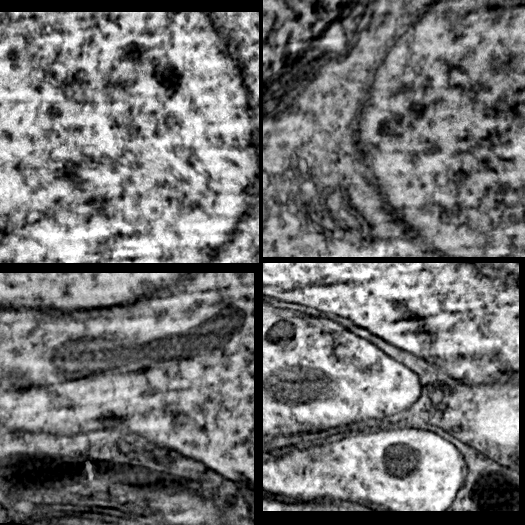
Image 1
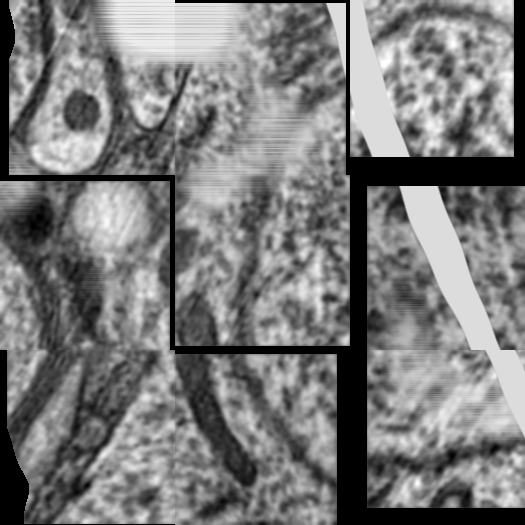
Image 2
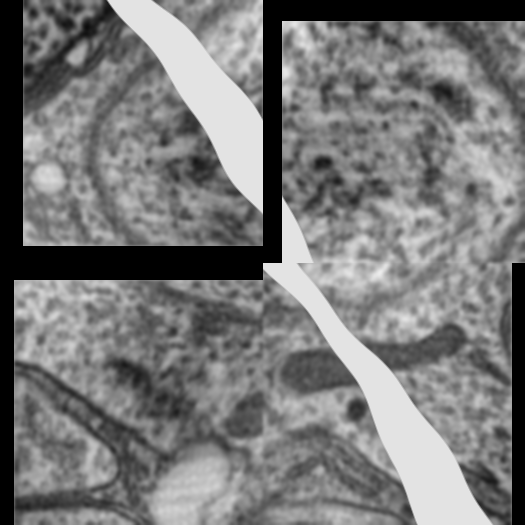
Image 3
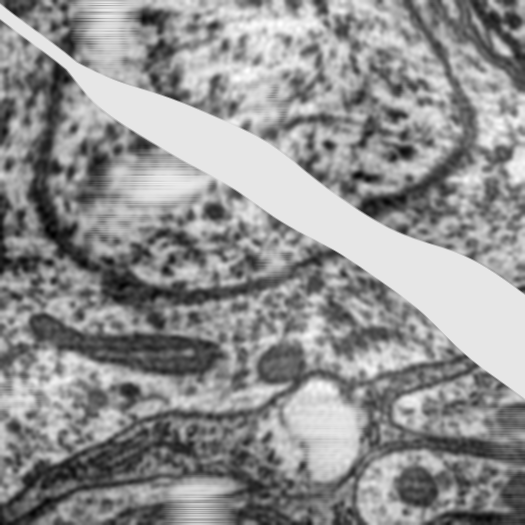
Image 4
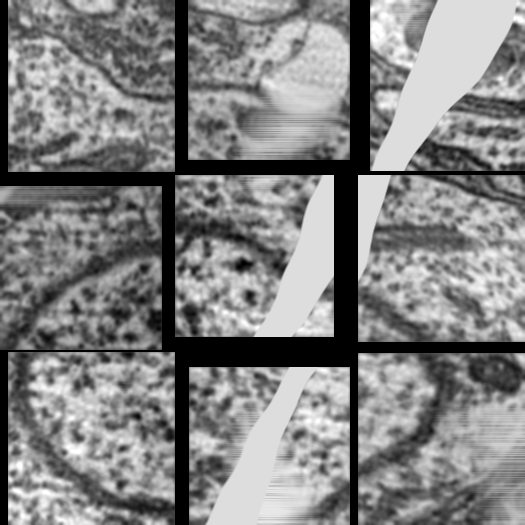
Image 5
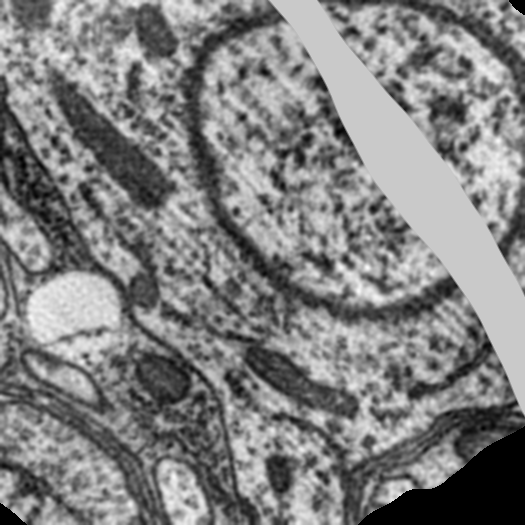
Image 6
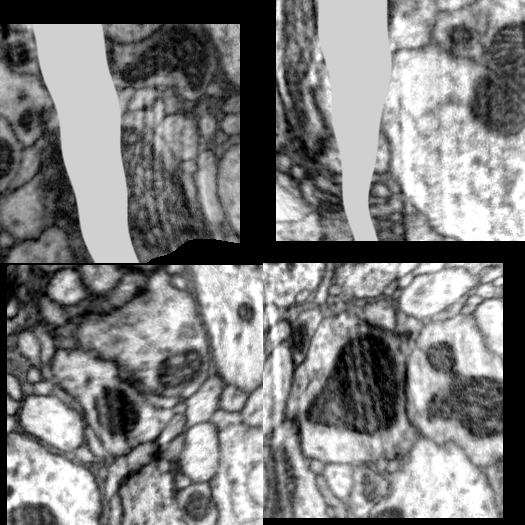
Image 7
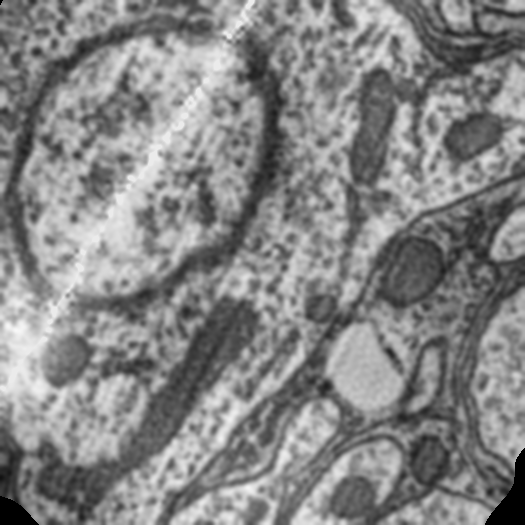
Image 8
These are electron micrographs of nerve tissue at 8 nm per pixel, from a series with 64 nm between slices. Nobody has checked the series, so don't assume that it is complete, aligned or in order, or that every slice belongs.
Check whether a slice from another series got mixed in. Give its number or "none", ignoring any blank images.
7

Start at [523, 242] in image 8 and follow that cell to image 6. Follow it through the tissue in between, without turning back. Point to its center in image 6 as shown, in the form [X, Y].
[185, 501]

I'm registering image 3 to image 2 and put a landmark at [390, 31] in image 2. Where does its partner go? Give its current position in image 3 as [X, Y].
[90, 166]

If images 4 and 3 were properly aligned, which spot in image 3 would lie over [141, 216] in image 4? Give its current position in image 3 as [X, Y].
[418, 233]

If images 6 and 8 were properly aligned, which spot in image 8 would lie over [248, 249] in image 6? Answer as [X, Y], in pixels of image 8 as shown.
[257, 217]

